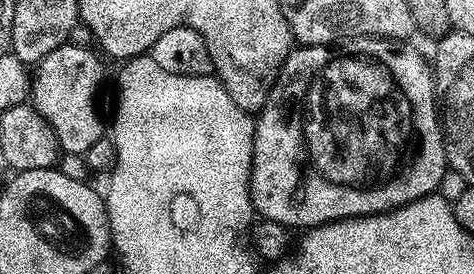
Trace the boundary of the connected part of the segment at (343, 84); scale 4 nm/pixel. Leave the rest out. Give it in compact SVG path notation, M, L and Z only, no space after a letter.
M363 35L343 39L324 47L306 47L301 45L290 51L287 61L283 65L283 69L271 89L269 99L265 102L265 106L261 108L255 119L255 130L253 132L253 173L249 182L249 192L253 197L253 210L262 220L282 223L290 229L297 229L297 227L308 229L310 227L319 227L322 223L334 223L340 219L358 219L364 215L381 215L384 211L394 211L395 208L402 207L408 203L414 203L416 199L422 199L425 195L432 195L440 188L437 186L440 185L445 171L447 172L447 160L445 158L445 137L441 129L439 108L437 106L437 82L433 79L433 69L430 60L428 58L424 59L411 44L412 42L400 39L382 39L380 35Z

